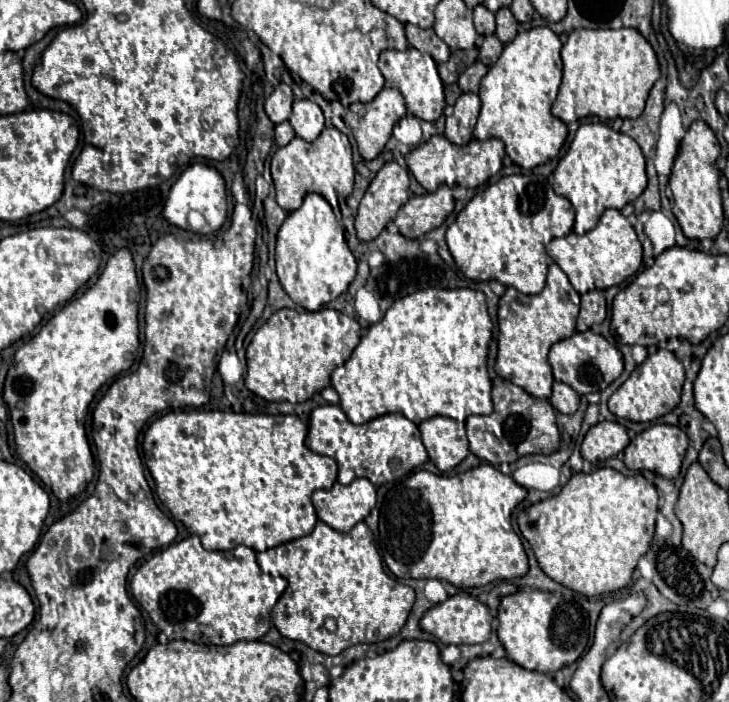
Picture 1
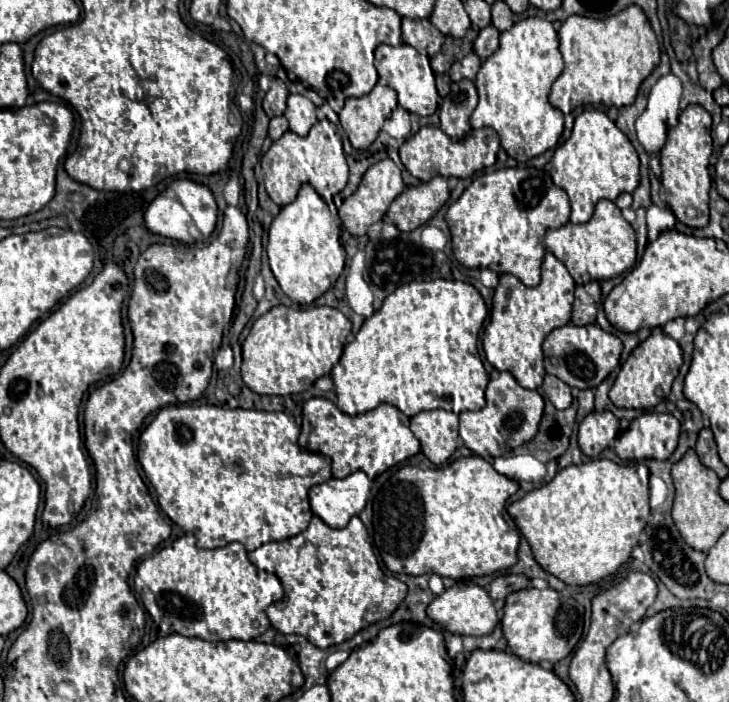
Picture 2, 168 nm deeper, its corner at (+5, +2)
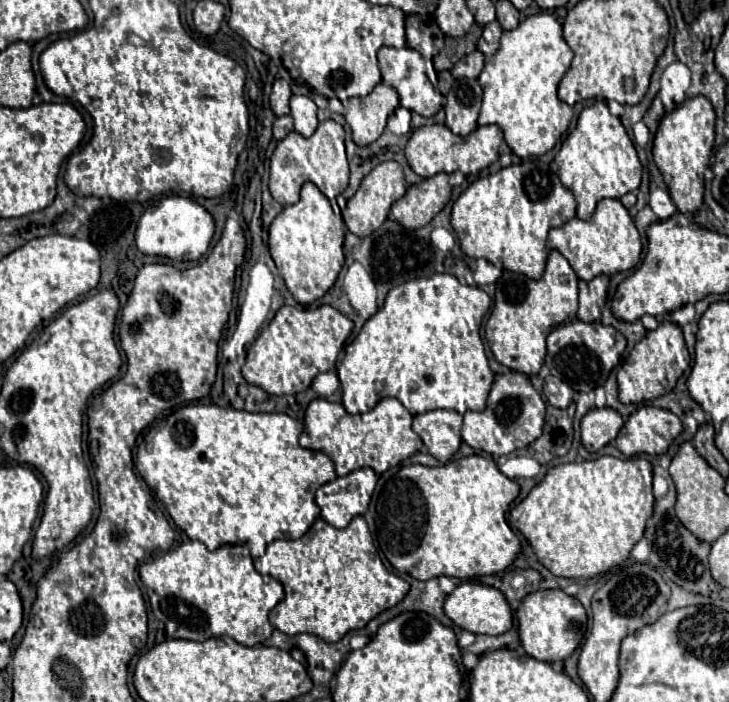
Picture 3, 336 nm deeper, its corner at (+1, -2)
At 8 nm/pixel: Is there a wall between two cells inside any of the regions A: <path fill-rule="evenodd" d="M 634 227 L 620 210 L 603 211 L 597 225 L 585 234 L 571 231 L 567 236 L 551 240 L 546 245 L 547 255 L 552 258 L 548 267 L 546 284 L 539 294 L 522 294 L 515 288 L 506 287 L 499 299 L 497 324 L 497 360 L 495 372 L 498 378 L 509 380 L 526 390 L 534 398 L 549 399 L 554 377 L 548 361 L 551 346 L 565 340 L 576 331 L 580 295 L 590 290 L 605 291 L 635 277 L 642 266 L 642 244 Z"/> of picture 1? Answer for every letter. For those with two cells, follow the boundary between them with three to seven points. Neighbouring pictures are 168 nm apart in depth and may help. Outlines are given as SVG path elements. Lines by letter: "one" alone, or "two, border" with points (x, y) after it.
A: two, border (552, 262), (566, 275), (570, 284), (580, 294)

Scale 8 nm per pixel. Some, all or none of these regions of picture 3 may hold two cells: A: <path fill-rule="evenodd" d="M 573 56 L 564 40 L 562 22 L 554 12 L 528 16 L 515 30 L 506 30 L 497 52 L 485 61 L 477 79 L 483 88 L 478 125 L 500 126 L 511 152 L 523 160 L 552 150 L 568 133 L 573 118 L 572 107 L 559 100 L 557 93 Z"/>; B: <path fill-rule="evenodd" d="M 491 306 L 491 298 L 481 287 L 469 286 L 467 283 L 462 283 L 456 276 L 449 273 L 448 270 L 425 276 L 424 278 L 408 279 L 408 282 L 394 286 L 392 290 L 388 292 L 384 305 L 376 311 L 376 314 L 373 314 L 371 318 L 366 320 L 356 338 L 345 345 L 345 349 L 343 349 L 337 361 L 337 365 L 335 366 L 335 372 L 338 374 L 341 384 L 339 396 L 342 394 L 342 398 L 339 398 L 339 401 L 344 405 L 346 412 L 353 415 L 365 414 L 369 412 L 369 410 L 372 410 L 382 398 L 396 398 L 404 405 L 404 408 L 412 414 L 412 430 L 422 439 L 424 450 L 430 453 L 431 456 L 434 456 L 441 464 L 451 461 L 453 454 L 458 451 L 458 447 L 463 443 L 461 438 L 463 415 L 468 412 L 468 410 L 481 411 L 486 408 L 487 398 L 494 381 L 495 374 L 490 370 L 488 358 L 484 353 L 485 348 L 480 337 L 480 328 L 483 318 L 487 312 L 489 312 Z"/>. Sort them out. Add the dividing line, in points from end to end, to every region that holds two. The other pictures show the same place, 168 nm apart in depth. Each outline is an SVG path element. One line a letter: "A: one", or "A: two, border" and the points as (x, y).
A: one
B: two, border (462, 415), (455, 409), (438, 408), (422, 411), (413, 417)

